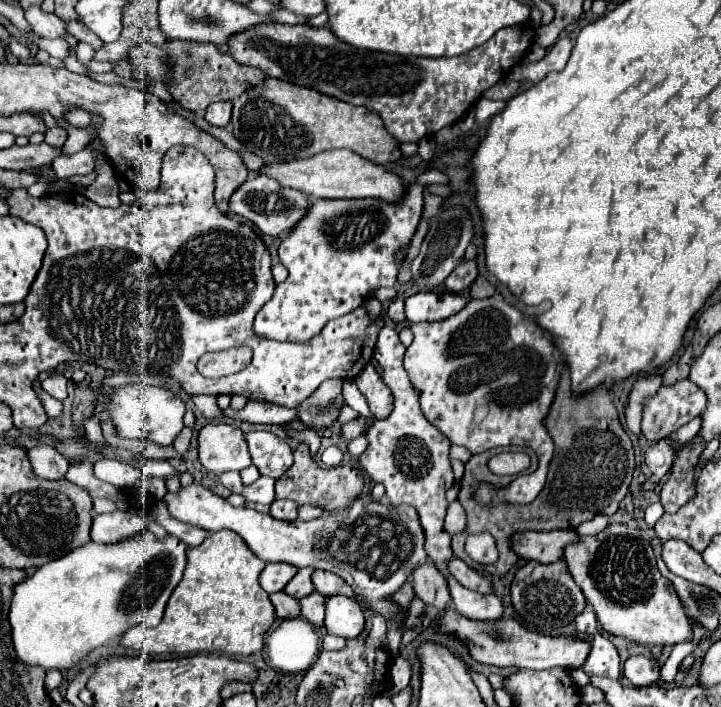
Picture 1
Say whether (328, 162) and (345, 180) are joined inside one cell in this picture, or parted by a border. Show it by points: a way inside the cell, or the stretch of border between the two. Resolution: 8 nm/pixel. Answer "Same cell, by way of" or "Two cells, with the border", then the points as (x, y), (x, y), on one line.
Same cell, by way of (341, 167)

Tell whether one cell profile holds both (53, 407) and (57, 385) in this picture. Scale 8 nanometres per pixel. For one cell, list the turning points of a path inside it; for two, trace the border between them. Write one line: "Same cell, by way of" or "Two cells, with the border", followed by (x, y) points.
Two cells, with the border (42, 382), (41, 385), (43, 386), (43, 389), (47, 393), (49, 393), (49, 395), (56, 397), (59, 401), (62, 402)

